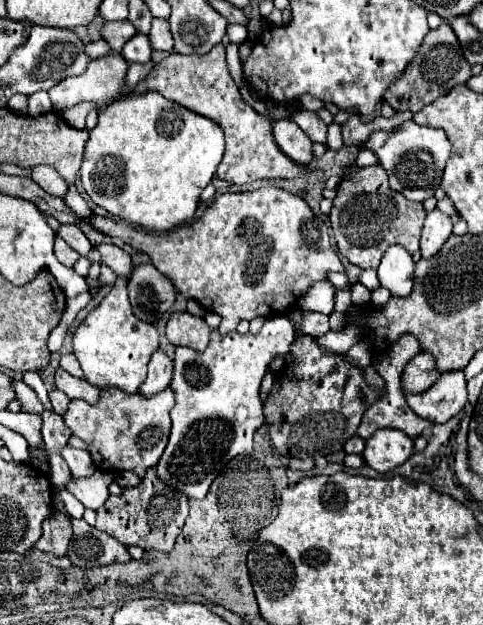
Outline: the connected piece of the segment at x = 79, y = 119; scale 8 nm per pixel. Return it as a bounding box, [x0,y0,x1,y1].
[63,102,97,128]

